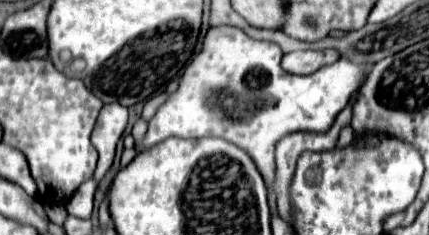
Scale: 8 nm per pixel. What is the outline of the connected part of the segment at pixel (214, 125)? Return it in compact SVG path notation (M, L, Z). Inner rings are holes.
M230 25L210 27L202 51L186 65L178 89L168 95L148 121L148 133L142 145L152 147L168 137L222 137L238 145L252 157L260 171L268 187L270 213L276 215L276 193L272 189L276 177L276 143L296 131L328 131L370 67L366 63L356 65L338 59L334 65L326 65L308 77L296 77L280 67L280 59L282 51L276 43L250 39L242 29ZM212 107L218 111L212 111Z

